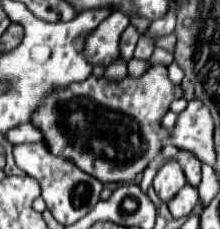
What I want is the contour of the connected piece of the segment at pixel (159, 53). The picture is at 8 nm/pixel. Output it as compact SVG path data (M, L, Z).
M156 47L150 57L149 62L151 65L153 65L153 63L165 63L165 65L169 65L169 63L173 60L174 55L172 53L163 48Z

